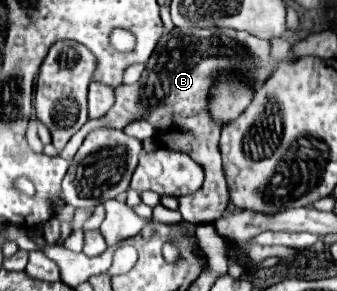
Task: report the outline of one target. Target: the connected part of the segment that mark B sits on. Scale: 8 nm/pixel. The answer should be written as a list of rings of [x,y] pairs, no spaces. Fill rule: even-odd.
[[[198,28],[192,32],[174,30],[170,34],[164,34],[154,54],[150,56],[138,84],[118,86],[114,94],[116,102],[106,112],[106,116],[98,120],[88,120],[88,124],[84,124],[70,138],[60,156],[70,162],[84,141],[84,136],[98,126],[124,128],[134,120],[148,120],[158,128],[156,134],[158,144],[190,154],[204,168],[206,180],[202,188],[192,196],[178,198],[180,200],[178,210],[186,222],[210,224],[218,220],[228,206],[228,188],[218,152],[222,124],[220,120],[212,118],[208,106],[212,98],[212,86],[218,82],[218,76],[224,70],[230,74],[238,74],[246,86],[258,90],[274,74],[276,68],[278,60],[270,52],[270,42],[260,40],[248,32],[238,32],[232,28]]]

